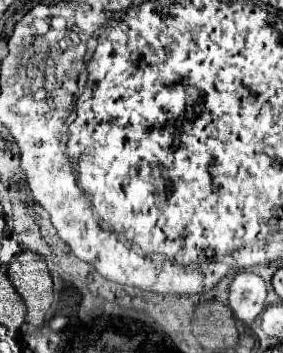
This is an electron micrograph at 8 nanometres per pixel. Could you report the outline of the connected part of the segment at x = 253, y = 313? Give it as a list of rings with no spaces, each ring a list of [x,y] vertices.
[[[239,271],[229,287],[229,307],[243,323],[253,323],[265,309],[267,287],[257,273]]]

